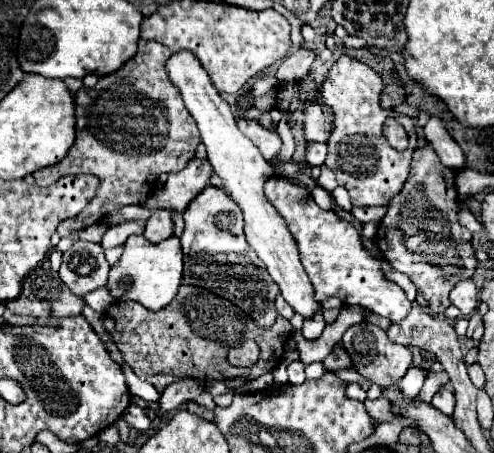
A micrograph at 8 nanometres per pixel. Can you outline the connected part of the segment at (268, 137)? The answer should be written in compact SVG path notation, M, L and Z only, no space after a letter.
M239 118L239 120L237 120L237 126L239 126L239 130L261 150L261 154L263 154L265 160L271 160L273 154L279 152L279 148L281 148L281 138L279 138L277 132L265 130L263 126L259 126L259 122L247 120L247 118Z

